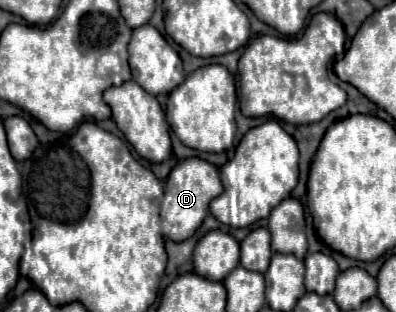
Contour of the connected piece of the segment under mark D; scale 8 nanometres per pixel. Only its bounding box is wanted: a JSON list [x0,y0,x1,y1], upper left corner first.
[160,156,222,242]

